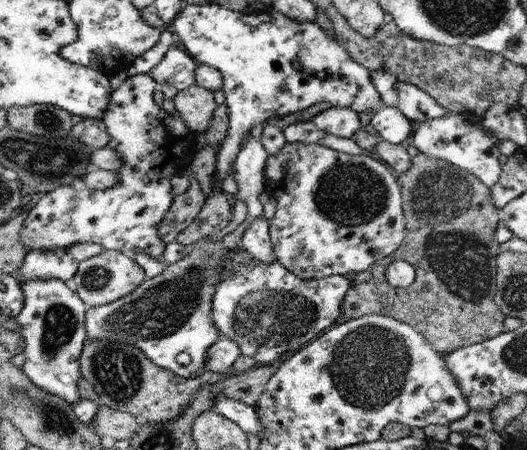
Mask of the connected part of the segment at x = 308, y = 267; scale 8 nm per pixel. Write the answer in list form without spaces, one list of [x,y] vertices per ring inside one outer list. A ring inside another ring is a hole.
[[[284,143],[276,155],[268,155],[263,169],[264,187],[263,192],[273,198],[276,207],[272,218],[267,220],[267,232],[270,240],[270,247],[274,253],[274,259],[284,269],[287,269],[298,279],[317,280],[328,277],[332,274],[338,274],[346,277],[352,277],[355,273],[360,273],[370,268],[378,259],[384,259],[386,255],[394,253],[394,250],[404,239],[405,223],[404,216],[400,207],[400,192],[397,184],[396,175],[389,167],[380,160],[373,159],[368,155],[348,155],[346,153],[334,151],[328,147],[312,143]]]

